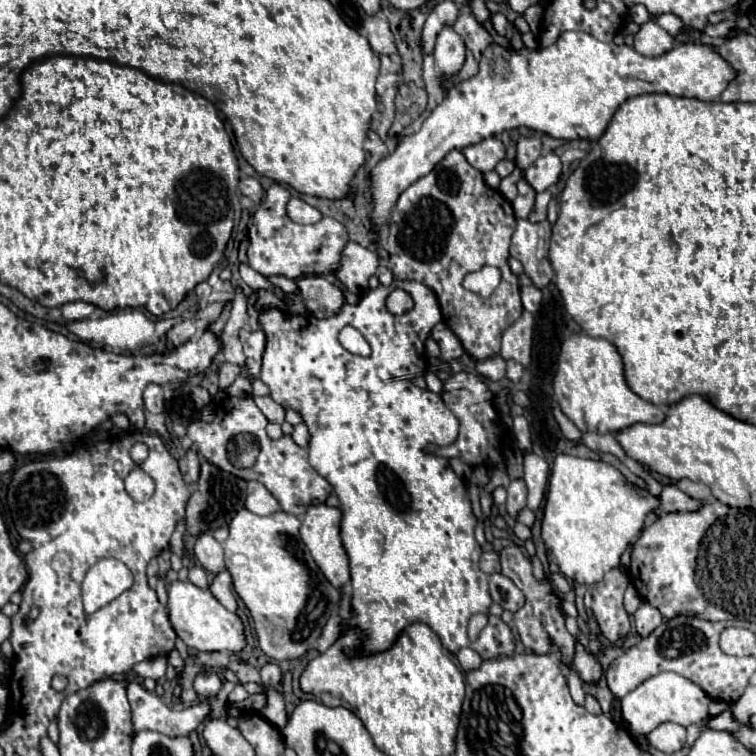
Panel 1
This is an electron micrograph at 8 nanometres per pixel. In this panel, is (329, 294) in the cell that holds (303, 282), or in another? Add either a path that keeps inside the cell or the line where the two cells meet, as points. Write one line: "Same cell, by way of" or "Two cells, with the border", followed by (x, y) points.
Same cell, by way of (319, 282)

